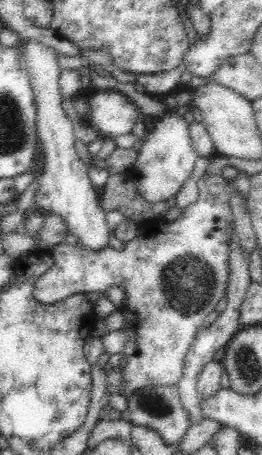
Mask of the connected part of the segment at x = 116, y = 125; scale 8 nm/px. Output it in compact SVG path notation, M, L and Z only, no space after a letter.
M93 89L89 103L86 123L94 127L102 138L115 139L121 134L128 134L142 118L136 104L123 93L113 89Z

